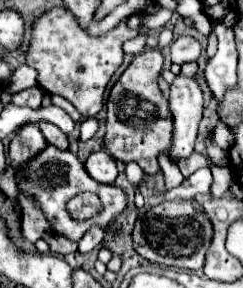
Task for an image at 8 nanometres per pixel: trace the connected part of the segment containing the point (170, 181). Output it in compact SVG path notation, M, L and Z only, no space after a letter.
M162 154L162 156L160 156L160 168L162 168L162 172L164 172L166 190L170 190L170 188L174 188L174 186L182 184L182 180L184 180L182 172L178 170L178 166L176 166L174 162L170 162L170 158L168 158L166 154Z

